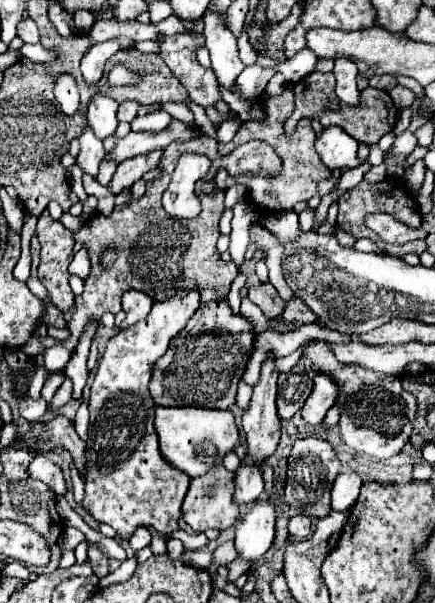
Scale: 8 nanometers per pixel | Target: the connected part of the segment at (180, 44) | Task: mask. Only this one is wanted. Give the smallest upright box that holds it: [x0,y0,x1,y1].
[160,34,222,106]

